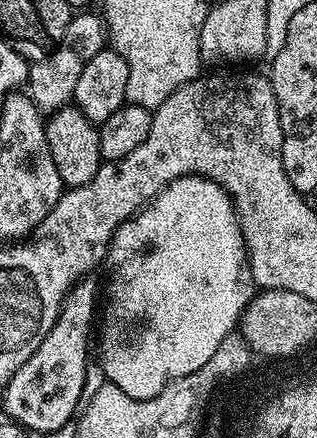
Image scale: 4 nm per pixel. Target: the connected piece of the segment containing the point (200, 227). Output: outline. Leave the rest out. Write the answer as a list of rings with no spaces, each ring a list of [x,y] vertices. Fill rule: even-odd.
[[[197,175],[181,177],[161,189],[149,205],[139,209],[130,220],[118,226],[114,238],[110,241],[109,265],[110,278],[106,281],[106,289],[104,285],[104,304],[100,309],[100,325],[102,321],[100,364],[109,384],[120,387],[120,391],[124,391],[124,395],[132,395],[132,399],[141,401],[147,401],[160,395],[160,391],[164,391],[164,387],[168,387],[176,379],[200,371],[200,367],[204,367],[204,363],[208,363],[208,359],[212,359],[212,355],[216,355],[216,347],[220,347],[220,343],[224,343],[224,339],[235,332],[236,326],[241,322],[242,312],[256,292],[255,286],[250,280],[246,240],[242,238],[242,228],[238,225],[238,210],[234,208],[230,194],[208,177]]]

